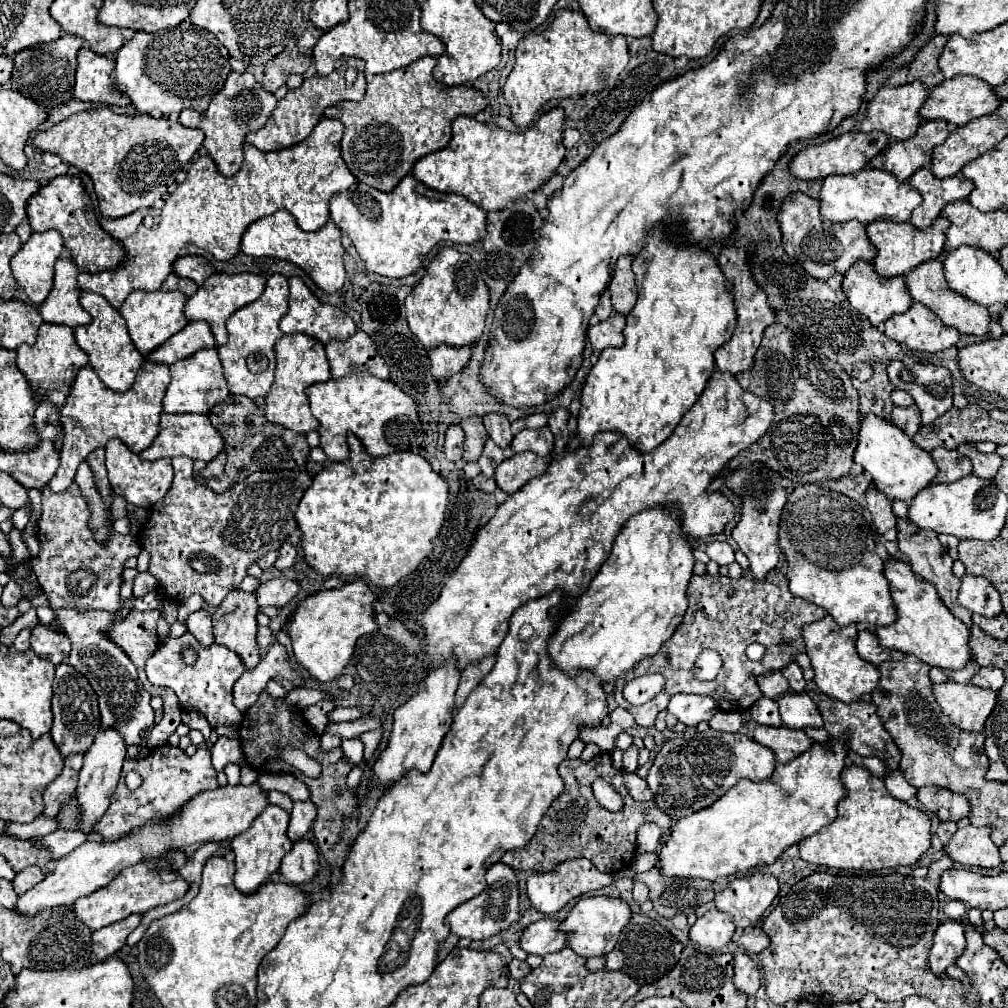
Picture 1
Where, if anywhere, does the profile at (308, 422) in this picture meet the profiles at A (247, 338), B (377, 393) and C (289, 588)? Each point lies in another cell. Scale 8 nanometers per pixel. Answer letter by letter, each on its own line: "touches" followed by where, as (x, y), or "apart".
A: touches (274, 365)
B: touches (308, 400)
C: apart

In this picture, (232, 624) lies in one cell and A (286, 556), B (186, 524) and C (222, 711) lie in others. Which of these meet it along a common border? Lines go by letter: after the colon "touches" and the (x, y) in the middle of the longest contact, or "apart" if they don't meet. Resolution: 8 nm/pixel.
A: apart
B: touches (226, 595)
C: touches (232, 651)

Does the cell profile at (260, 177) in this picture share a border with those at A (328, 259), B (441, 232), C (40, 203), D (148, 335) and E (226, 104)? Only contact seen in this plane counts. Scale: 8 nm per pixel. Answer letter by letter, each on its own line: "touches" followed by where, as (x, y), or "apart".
A: touches (274, 213)
B: touches (336, 193)
C: touches (107, 268)
D: touches (134, 291)
E: touches (217, 166)

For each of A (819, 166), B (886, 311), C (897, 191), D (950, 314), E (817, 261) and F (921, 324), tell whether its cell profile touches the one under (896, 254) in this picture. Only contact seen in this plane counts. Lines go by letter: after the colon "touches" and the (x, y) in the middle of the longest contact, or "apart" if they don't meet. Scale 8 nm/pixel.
A: apart
B: touches (883, 275)
C: touches (887, 220)
D: touches (921, 263)
E: touches (871, 242)
F: apart

